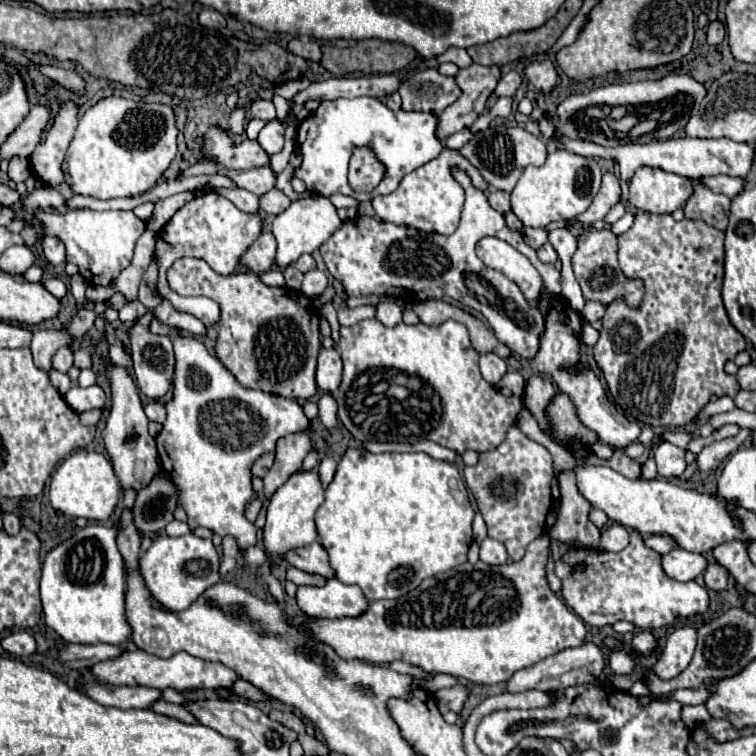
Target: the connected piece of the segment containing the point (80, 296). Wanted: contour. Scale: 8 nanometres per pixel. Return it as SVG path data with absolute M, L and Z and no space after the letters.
M77 273L77 275L73 275L71 277L71 293L73 293L73 297L75 297L75 301L77 301L77 305L81 307L83 305L83 301L85 301L85 279Z

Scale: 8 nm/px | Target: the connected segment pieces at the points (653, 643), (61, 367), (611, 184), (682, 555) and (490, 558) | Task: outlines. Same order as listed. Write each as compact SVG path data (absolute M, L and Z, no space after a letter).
M639 631L631 641L631 649L641 655L647 655L655 647L657 647L657 639L651 635L651 631Z
M63 347L53 357L53 369L67 373L67 369L73 365L73 351L69 347Z
M605 173L605 175L603 175L601 191L597 193L595 201L591 203L591 207L589 207L585 213L581 213L581 215L577 215L577 217L573 217L573 219L565 219L565 221L561 221L561 223L551 223L551 225L547 225L545 229L551 231L551 229L555 229L555 227L569 227L569 225L573 225L573 223L593 225L595 221L605 219L605 215L611 211L611 207L619 202L619 197L621 197L619 179L615 177L615 173Z
M673 549L663 555L663 569L671 579L693 581L707 569L707 559L701 553L691 553L685 549Z
M483 539L481 541L481 553L479 553L481 561L485 561L487 565L503 565L507 563L507 551L505 551L505 545L497 539Z

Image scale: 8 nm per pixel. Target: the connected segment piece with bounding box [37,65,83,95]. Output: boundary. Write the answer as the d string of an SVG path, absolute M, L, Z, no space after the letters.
M37 65L37 67L39 67L39 71L41 71L45 77L61 83L61 85L63 85L65 89L69 89L71 93L75 93L75 95L83 93L83 79L81 79L75 71L65 71L65 69L51 67L51 65Z

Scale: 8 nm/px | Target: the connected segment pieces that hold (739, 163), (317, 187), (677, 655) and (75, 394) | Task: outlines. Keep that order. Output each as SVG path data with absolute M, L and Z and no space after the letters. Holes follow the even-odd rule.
M557 133L557 141L561 141L561 145L577 155L583 157L601 157L601 159L615 159L617 163L621 163L621 179L629 181L635 173L635 169L649 165L649 167L659 167L663 171L669 173L677 173L683 177L707 177L707 175L729 175L729 177L745 177L755 161L755 149L747 143L735 143L731 139L691 139L691 137L671 137L665 141L651 141L647 145L641 143L627 143L627 145L619 145L617 149L605 149L601 145L593 145L591 141L569 141L569 137L561 137L561 133Z
M375 97L321 101L319 109L297 125L295 151L301 155L301 167L293 171L293 177L303 179L311 195L319 193L323 197L331 197L341 193L351 195L357 201L387 195L397 189L397 183L405 177L405 173L411 173L441 153L443 145L435 137L435 127L437 117L433 113L407 113L403 109L391 111ZM357 147L369 147L385 165L385 177L371 193L355 193L347 183L347 165Z
M691 627L675 629L667 637L667 645L665 645L659 661L655 663L653 671L663 679L671 679L671 677L679 675L689 665L695 645L697 645L695 629L691 629Z
M75 385L63 397L69 403L69 407L77 413L83 413L83 411L89 411L89 409L103 409L105 401L107 401L105 391L99 385L91 385L91 387Z

